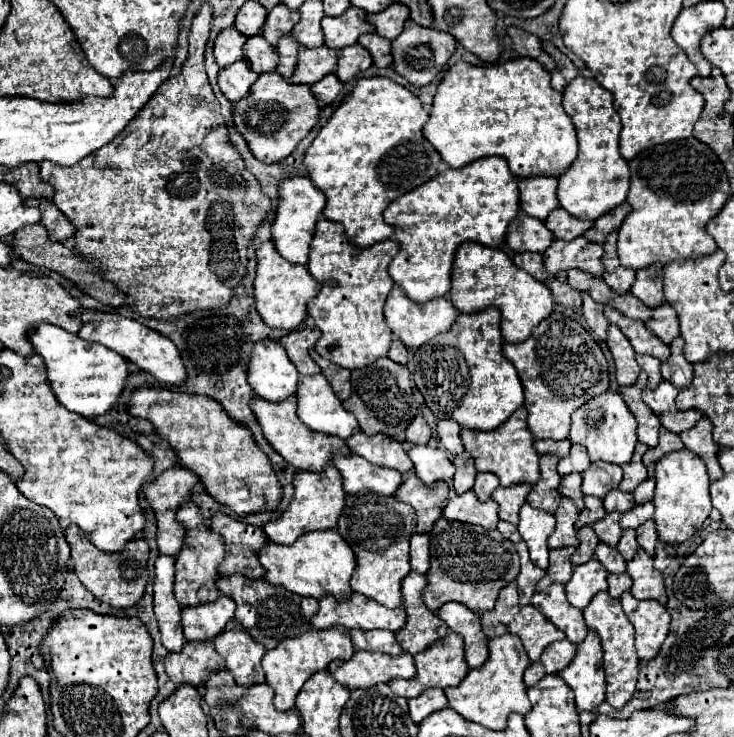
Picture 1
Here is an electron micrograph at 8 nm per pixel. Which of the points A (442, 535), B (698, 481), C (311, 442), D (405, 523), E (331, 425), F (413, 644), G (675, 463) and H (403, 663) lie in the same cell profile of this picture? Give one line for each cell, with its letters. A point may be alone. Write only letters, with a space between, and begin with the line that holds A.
A
B G
C
D
E
F
H

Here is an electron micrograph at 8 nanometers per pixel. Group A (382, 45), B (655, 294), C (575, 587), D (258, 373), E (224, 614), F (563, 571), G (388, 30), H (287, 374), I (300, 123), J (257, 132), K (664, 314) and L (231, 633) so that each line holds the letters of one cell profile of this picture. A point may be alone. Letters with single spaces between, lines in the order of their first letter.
A
B
C
D H
E
F
G
I J
K
L

